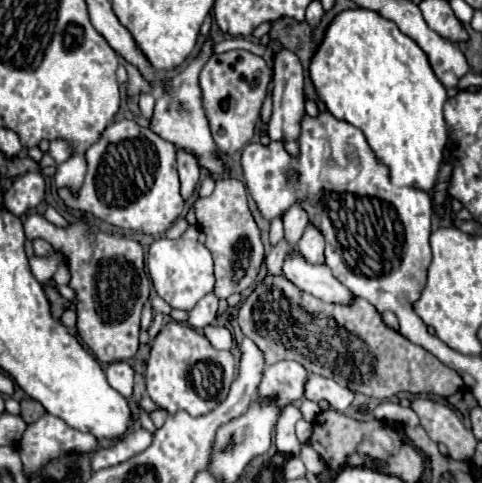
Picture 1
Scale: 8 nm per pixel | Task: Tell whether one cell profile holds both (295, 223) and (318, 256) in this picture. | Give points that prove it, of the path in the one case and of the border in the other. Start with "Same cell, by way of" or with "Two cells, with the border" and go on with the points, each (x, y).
Two cells, with the border (296, 248), (297, 243), (300, 241), (300, 238), (302, 237), (304, 230), (306, 229), (306, 226), (308, 226), (309, 224), (309, 221)

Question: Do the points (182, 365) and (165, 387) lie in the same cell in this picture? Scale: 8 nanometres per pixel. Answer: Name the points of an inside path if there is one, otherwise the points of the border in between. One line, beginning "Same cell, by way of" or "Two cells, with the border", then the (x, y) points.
Same cell, by way of (169, 379)

